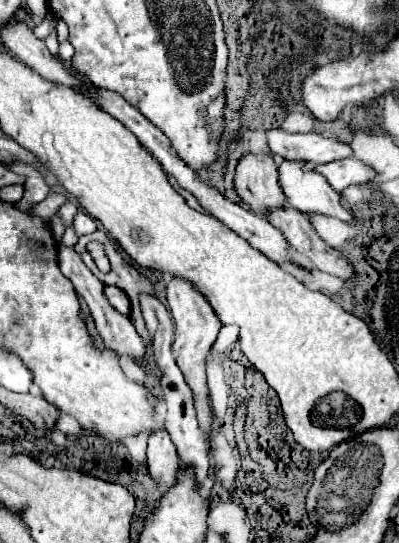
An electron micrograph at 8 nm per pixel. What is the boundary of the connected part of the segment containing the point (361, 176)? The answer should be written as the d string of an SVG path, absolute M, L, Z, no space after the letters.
M344 158L344 160L328 162L322 166L314 166L314 172L322 174L336 192L342 192L350 184L370 182L376 176L374 168L370 168L368 164L364 164L356 158Z

